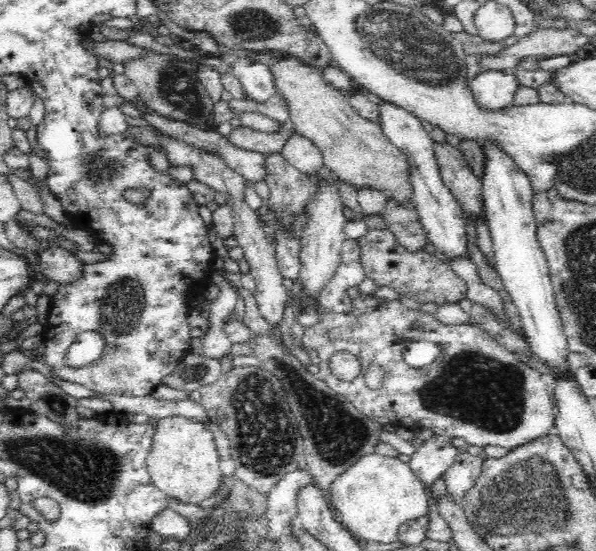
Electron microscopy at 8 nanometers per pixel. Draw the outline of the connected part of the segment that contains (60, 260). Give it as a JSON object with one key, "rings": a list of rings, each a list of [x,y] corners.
{"rings":[[[57,244],[45,245],[37,256],[40,270],[57,284],[74,281],[80,275],[83,262]]]}

